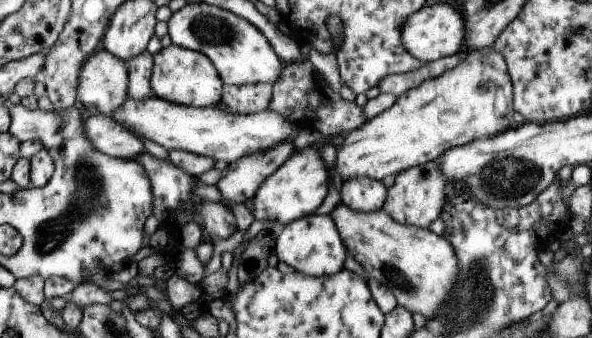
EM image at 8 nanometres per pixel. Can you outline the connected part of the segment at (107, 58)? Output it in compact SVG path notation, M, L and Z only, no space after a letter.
M103 48L90 55L81 66L78 84L76 85L76 101L84 115L109 115L121 109L128 100L128 68L119 58L111 55Z

